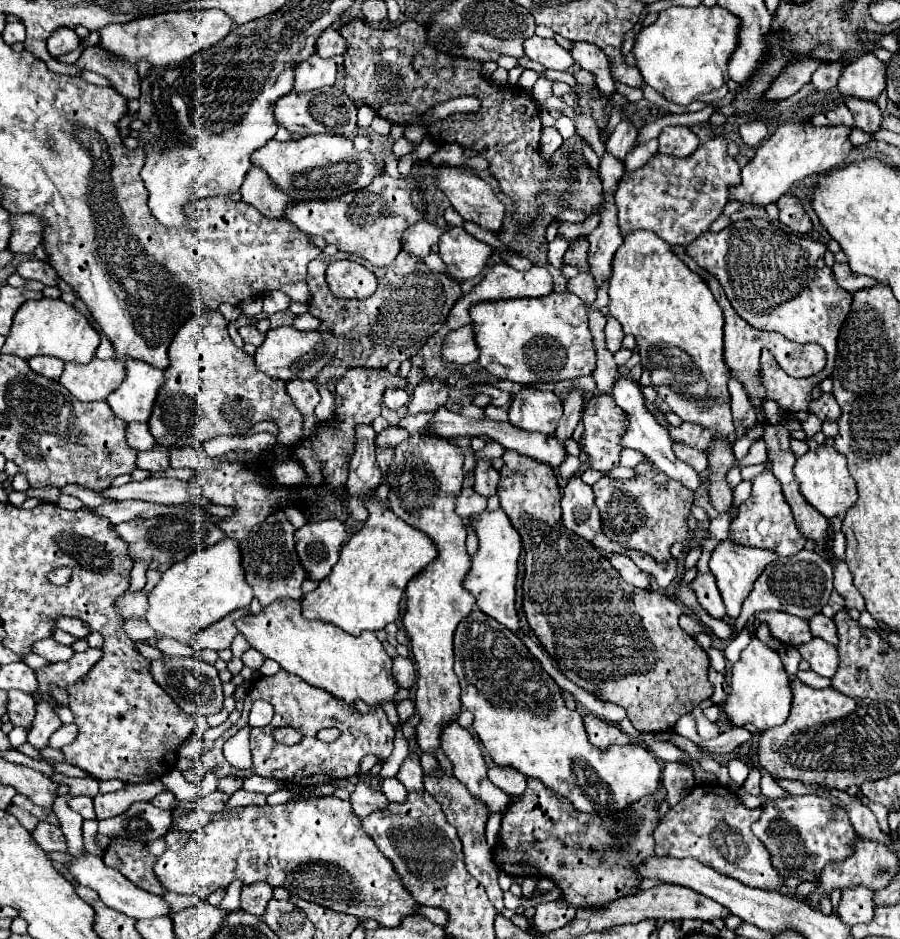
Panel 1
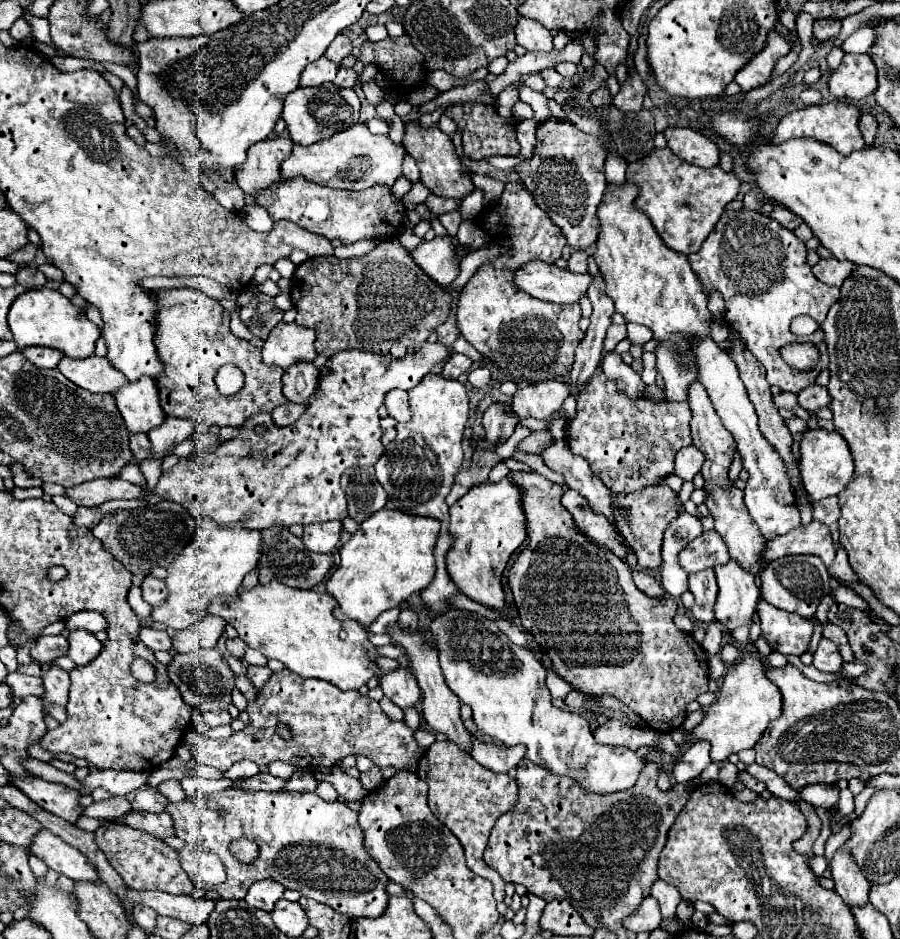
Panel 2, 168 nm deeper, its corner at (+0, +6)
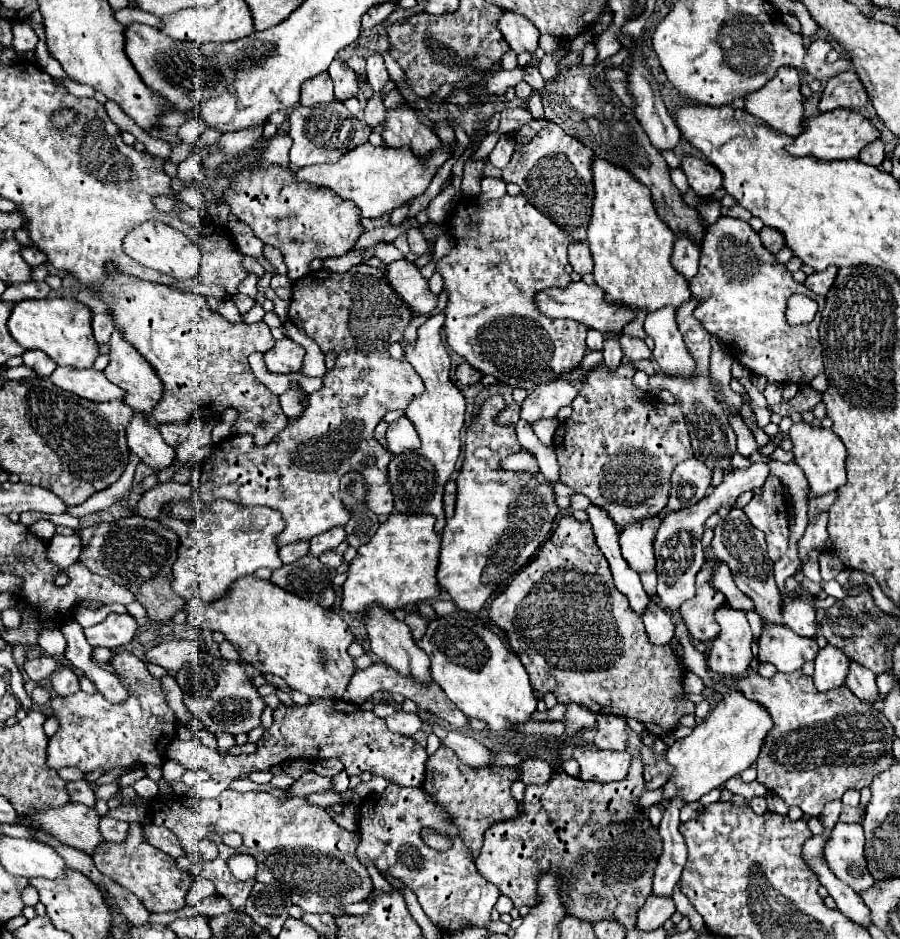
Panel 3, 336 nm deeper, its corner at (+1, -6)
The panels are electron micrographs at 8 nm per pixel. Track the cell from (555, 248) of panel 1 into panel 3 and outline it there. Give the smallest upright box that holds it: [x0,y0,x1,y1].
[586,328,604,350]

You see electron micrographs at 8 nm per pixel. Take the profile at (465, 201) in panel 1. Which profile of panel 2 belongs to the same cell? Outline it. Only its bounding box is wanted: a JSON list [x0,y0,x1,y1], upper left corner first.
[403,120,475,200]

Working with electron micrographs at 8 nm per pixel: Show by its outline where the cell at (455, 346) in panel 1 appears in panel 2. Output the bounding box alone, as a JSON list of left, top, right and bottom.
[153,342,449,530]

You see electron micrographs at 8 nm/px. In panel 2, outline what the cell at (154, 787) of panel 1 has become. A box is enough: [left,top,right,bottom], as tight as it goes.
[85,796,131,820]

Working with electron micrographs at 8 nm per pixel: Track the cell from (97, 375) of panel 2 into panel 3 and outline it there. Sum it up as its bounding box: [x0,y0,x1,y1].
[50,368,124,402]

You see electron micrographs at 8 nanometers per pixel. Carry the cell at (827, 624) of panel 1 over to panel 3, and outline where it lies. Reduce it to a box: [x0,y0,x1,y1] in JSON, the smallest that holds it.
[846,660,878,704]

